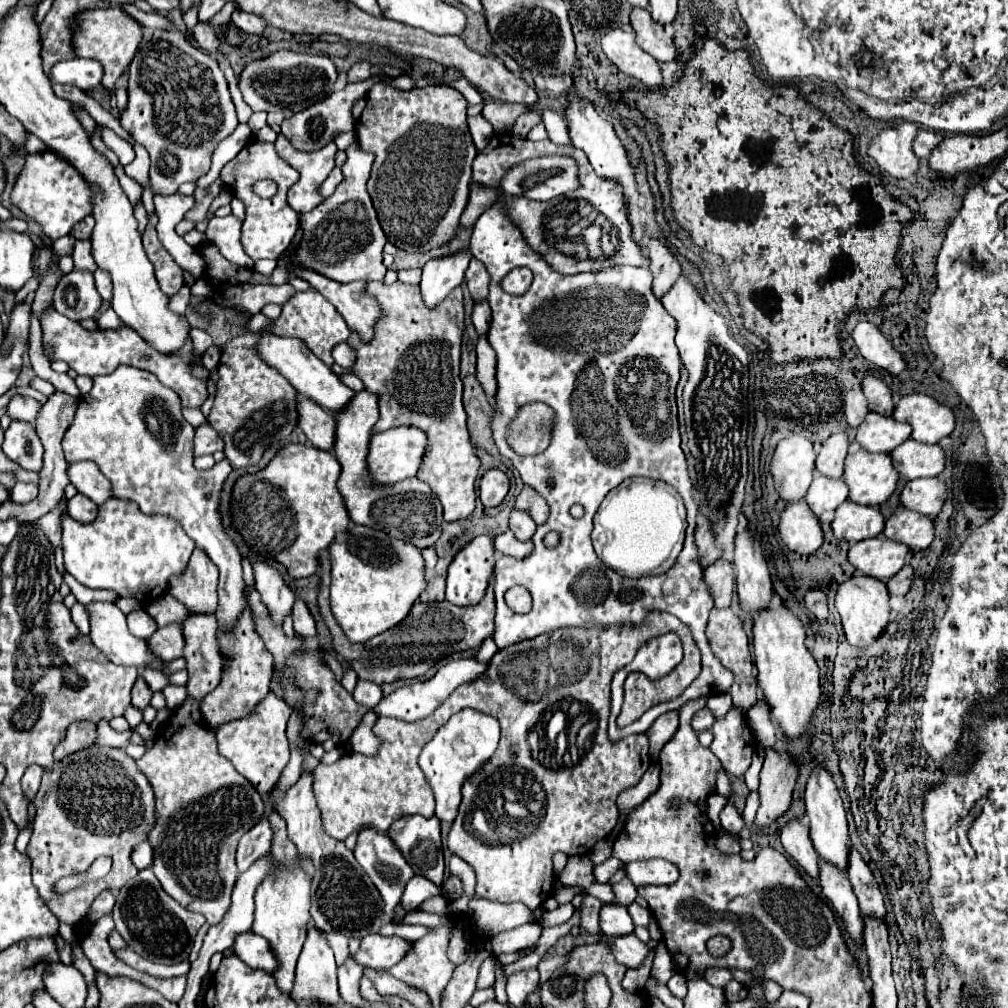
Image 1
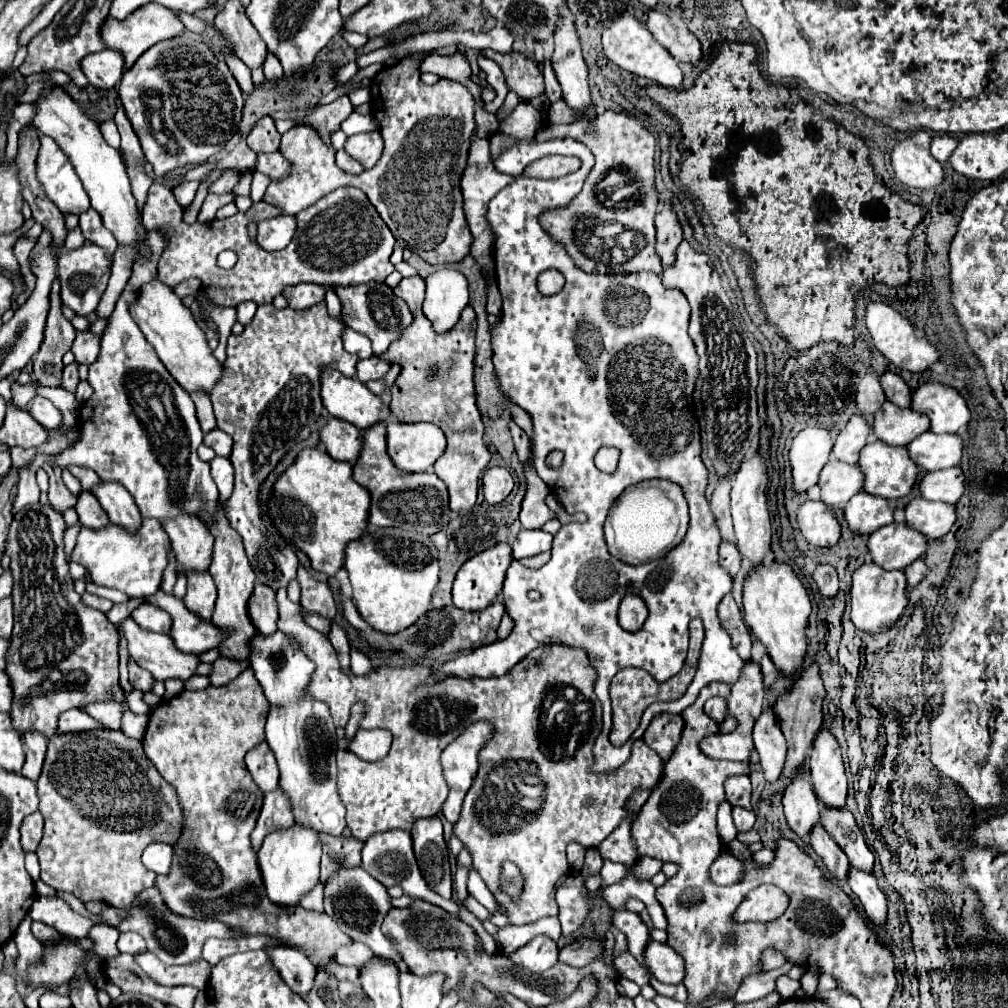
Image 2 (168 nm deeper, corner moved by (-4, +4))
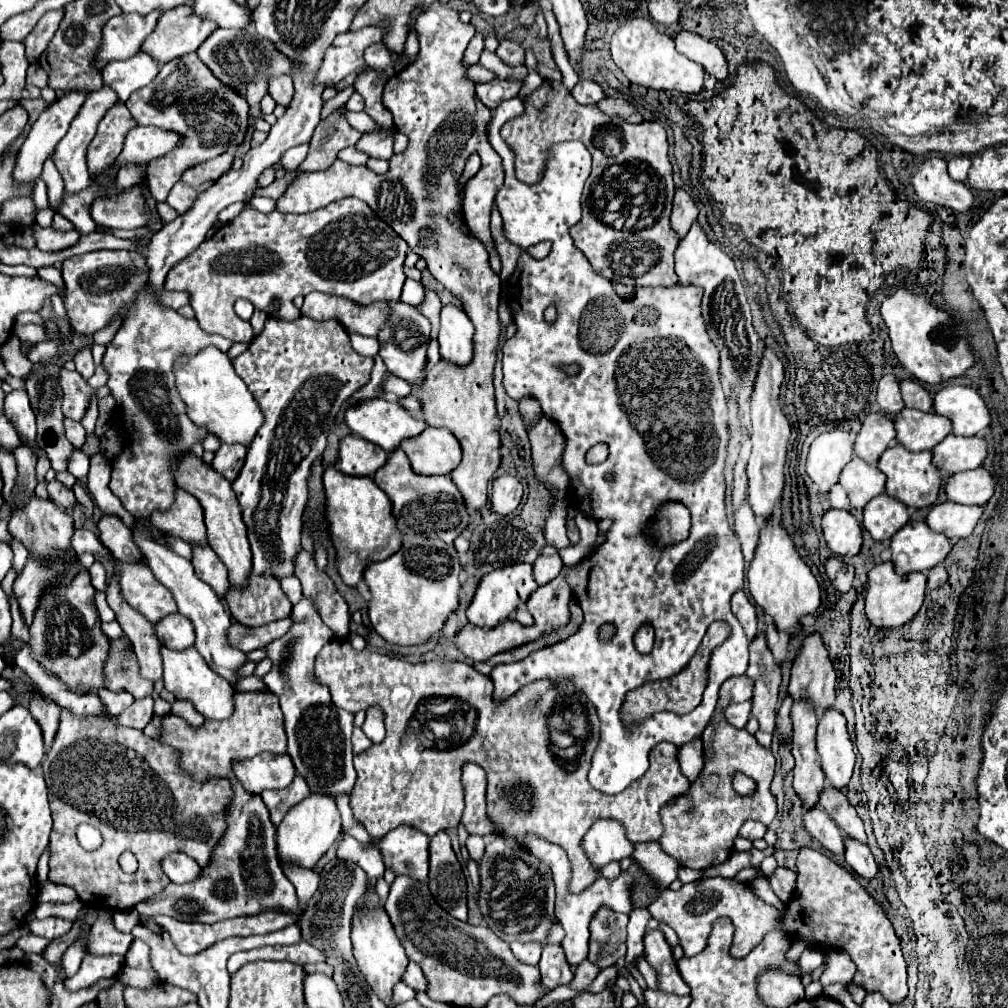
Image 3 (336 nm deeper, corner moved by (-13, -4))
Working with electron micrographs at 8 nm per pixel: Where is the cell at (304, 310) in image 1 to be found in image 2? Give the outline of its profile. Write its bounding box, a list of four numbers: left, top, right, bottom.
[212,302,358,590]

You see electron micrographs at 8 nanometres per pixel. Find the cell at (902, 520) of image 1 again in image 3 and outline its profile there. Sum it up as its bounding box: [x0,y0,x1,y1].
[925,502,983,544]

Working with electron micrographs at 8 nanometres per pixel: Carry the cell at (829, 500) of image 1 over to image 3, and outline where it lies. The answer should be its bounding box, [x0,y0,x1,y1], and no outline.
[839,456,885,510]

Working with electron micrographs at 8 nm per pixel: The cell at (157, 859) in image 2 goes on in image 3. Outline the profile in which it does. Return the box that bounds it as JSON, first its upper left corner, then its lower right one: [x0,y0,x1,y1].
[161,852,201,884]

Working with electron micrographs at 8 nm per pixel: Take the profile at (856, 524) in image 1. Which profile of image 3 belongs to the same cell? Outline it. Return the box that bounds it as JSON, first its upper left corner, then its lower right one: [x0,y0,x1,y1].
[863,494,909,540]

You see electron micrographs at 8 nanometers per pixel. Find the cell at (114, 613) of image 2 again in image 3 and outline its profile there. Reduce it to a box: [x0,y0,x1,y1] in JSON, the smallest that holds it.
[101,620,129,642]

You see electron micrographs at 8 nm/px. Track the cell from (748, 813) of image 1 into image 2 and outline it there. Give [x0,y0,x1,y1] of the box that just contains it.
[754,706,786,782]

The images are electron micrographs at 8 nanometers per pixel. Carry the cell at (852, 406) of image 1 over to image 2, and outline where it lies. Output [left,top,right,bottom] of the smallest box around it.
[856,374,886,416]

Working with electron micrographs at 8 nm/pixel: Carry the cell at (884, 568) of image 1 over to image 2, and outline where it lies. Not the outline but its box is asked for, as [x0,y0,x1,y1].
[868,522,928,570]

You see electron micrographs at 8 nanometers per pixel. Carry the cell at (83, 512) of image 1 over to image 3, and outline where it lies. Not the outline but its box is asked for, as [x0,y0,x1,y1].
[97,516,143,562]

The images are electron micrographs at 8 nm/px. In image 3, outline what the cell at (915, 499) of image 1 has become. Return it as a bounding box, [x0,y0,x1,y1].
[945,468,993,506]

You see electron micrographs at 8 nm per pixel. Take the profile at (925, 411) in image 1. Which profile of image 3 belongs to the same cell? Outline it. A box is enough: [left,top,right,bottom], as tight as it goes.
[933,386,991,436]

